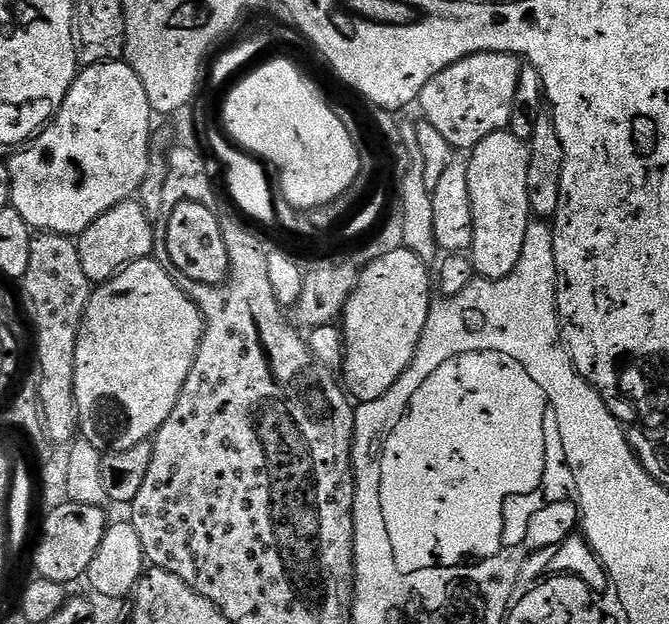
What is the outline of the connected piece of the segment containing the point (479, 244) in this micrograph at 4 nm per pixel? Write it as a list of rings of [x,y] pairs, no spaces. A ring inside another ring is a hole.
[[[510,130],[495,132],[471,149],[467,157],[470,206],[474,214],[474,238],[470,249],[472,268],[481,280],[501,280],[518,266],[526,230],[534,217],[526,190],[528,145]]]

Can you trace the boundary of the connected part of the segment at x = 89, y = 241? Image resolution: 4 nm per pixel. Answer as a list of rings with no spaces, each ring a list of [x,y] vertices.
[[[133,198],[106,210],[76,240],[82,271],[93,285],[104,284],[114,278],[127,264],[149,259],[154,246],[153,221],[145,214],[139,199]]]

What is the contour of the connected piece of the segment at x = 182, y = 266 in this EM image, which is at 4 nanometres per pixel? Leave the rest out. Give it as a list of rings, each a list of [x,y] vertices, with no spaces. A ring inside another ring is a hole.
[[[187,200],[176,204],[169,215],[170,226],[167,227],[167,245],[175,268],[188,278],[206,285],[223,284],[229,274],[229,255],[222,237],[221,219],[216,214],[213,208]]]

